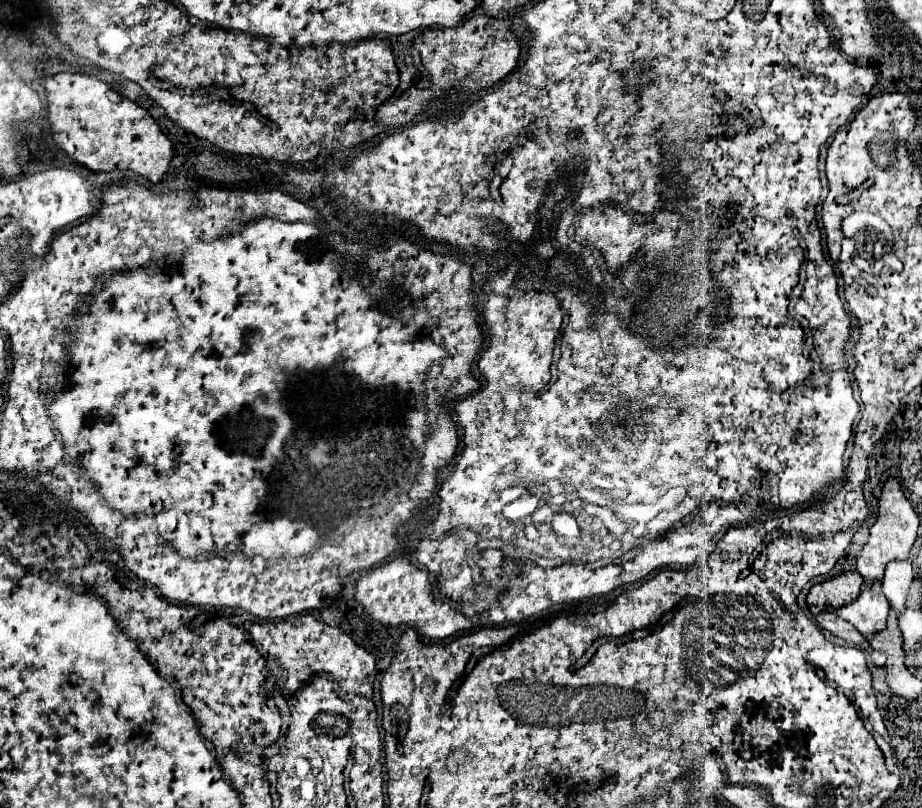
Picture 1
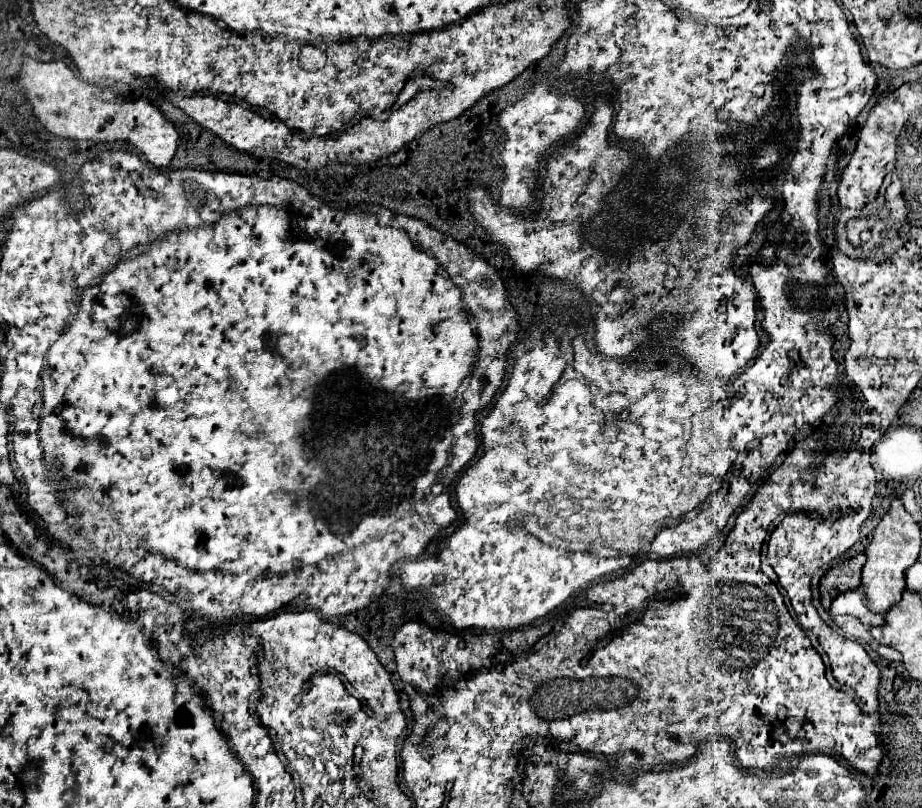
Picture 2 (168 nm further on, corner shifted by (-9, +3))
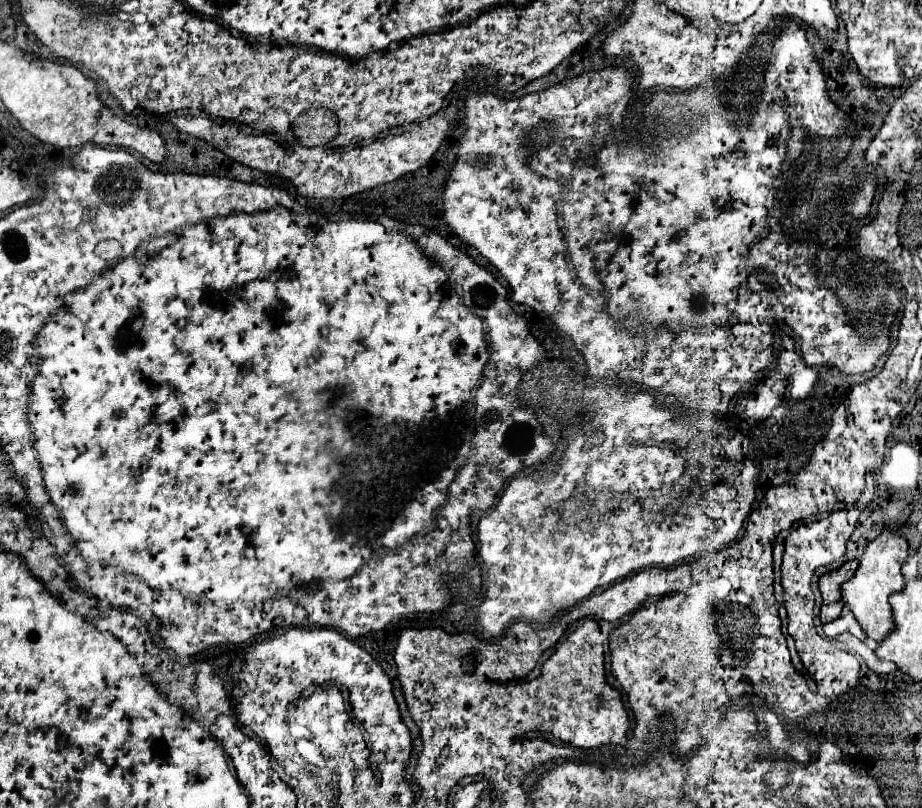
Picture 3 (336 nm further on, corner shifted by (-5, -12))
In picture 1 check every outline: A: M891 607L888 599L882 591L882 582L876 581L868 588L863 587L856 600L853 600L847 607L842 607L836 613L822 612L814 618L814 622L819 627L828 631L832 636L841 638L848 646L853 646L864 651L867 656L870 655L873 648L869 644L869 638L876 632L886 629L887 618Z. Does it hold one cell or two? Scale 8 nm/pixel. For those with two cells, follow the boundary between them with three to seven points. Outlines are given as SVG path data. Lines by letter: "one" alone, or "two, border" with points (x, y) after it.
A: two, border (834, 614), (843, 618), (868, 639)

